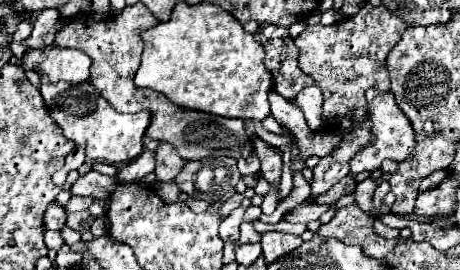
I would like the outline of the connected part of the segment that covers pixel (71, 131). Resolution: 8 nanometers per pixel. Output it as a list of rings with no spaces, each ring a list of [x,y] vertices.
[[[42,81],[40,93],[48,107],[48,113],[58,123],[64,137],[74,141],[76,145],[82,145],[86,149],[88,159],[118,165],[124,161],[132,161],[142,153],[142,137],[150,123],[148,111],[138,111],[132,115],[116,113],[88,81],[78,85],[70,85],[64,81],[52,85],[48,81]]]

